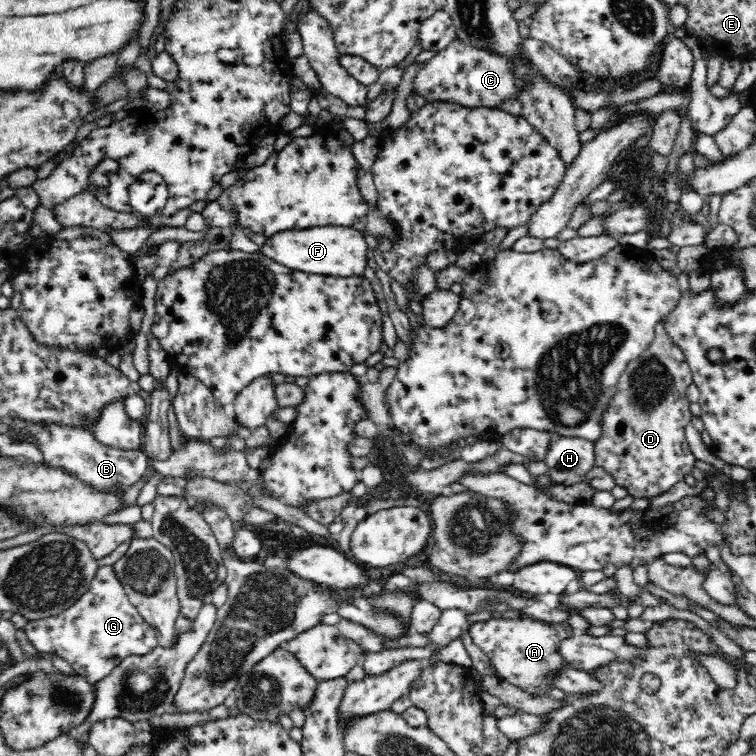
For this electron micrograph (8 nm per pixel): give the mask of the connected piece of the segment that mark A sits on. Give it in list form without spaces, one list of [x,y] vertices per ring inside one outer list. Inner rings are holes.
[[[521,613],[516,617],[508,617],[506,619],[492,617],[488,620],[475,622],[468,631],[474,644],[490,657],[490,663],[492,663],[496,674],[503,677],[506,682],[528,692],[531,696],[550,697],[549,691],[556,687],[554,682],[555,676],[564,667],[570,667],[558,650],[562,640],[576,634],[572,626],[567,622],[546,622]]]

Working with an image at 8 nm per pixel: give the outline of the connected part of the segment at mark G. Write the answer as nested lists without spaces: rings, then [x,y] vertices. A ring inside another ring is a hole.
[[[113,566],[100,567],[86,592],[82,592],[70,608],[56,616],[31,620],[24,631],[39,653],[64,658],[76,674],[93,685],[106,678],[126,657],[145,655],[157,647],[154,628],[130,602]]]

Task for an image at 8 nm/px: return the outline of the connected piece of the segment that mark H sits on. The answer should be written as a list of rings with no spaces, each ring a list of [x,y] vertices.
[[[554,434],[544,456],[553,482],[574,485],[584,481],[584,474],[594,467],[594,443],[578,437]]]

